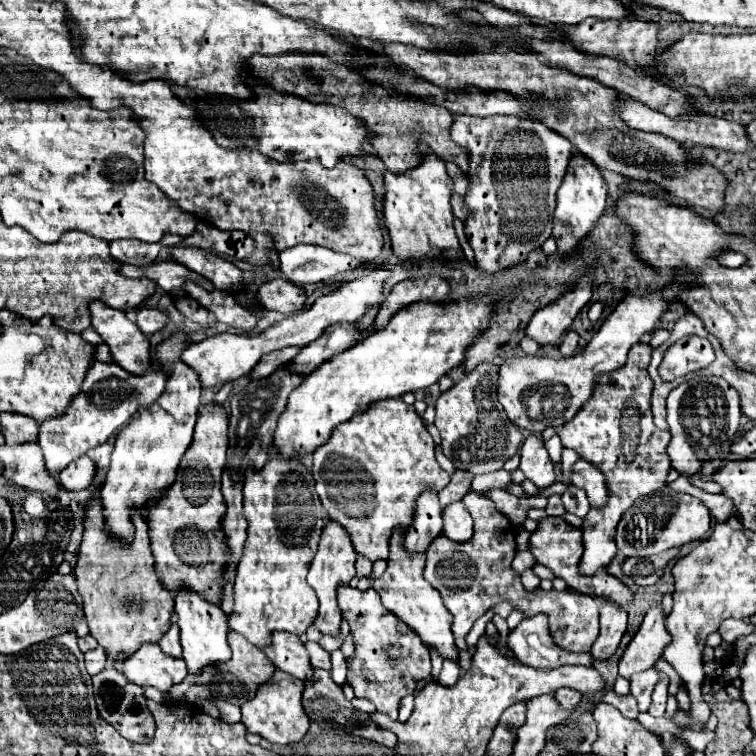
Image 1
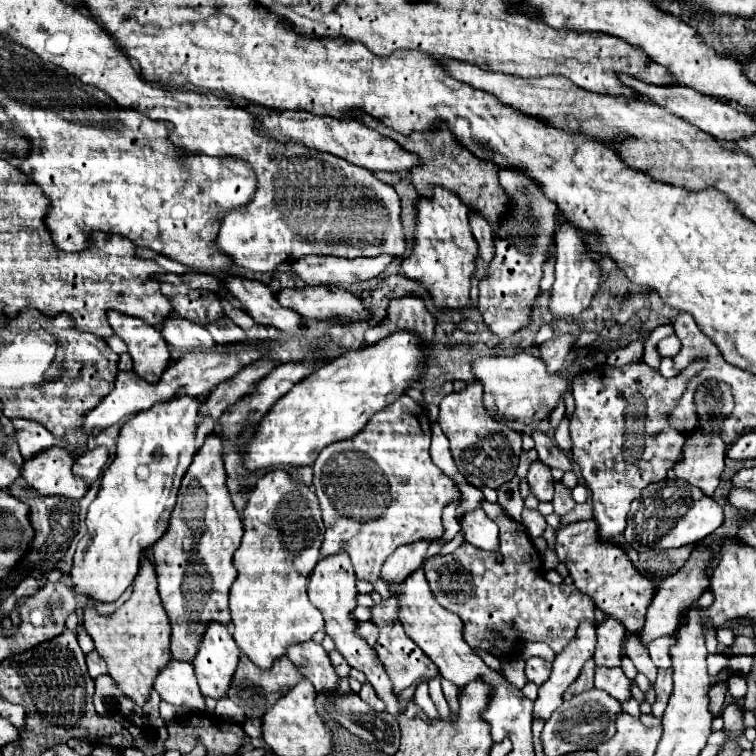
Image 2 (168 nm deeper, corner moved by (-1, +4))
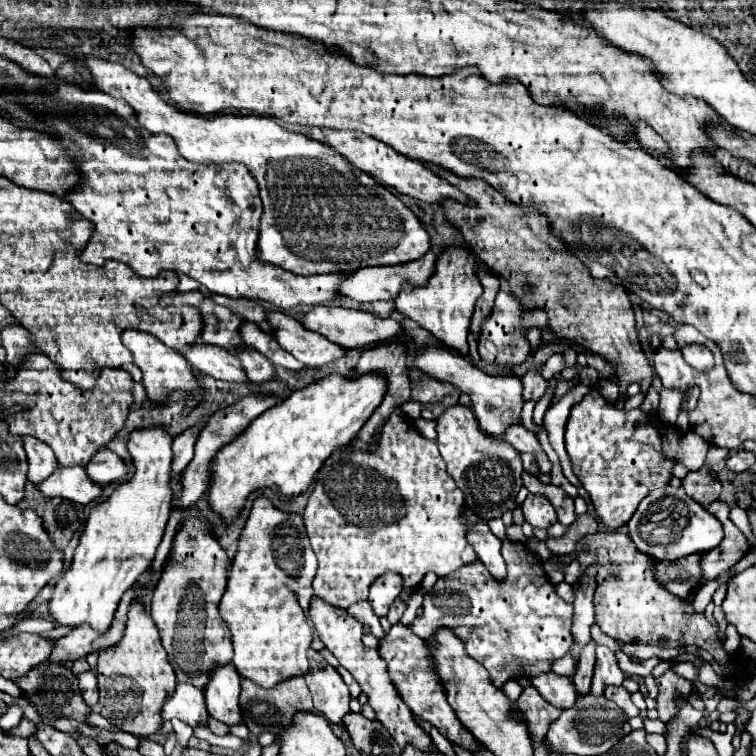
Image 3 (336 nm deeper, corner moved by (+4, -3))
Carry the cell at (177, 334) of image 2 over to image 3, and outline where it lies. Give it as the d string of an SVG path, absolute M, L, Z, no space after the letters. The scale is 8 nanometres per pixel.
M189 344L181 350L183 358L197 370L221 378L221 380L233 380L233 382L247 382L245 372L225 348L215 348L211 344Z

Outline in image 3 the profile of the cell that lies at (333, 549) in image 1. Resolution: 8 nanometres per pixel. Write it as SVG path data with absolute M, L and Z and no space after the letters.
M313 596L311 598L311 606L307 610L307 616L309 620L313 622L315 626L315 632L317 636L321 638L321 642L335 654L335 658L339 660L339 664L343 668L347 668L353 678L359 682L361 686L361 692L367 694L369 698L369 706L377 712L377 720L391 732L391 736L395 738L395 742L403 748L405 744L413 744L415 748L419 750L427 750L433 746L429 734L425 734L411 710L403 704L403 700L399 698L399 694L395 692L395 688L391 686L391 680L387 676L387 664L379 658L377 650L371 650L371 648L365 648L363 642L361 642L361 636L363 636L363 624L357 622L345 608L337 608L337 606L331 606L329 602L325 602L323 598L319 596Z

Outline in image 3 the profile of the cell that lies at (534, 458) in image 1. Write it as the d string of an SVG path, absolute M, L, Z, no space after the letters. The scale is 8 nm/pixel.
M529 494L525 498L525 502L521 504L521 508L523 508L525 520L533 526L549 528L551 524L557 522L555 508L551 508L551 502L543 500L543 496L539 496L539 494Z

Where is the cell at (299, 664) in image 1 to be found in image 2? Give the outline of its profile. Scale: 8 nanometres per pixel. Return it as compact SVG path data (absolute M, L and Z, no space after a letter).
M306 641L302 645L296 645L296 649L292 649L292 653L288 657L302 671L302 675L312 681L312 685L316 687L318 693L338 689L340 679L322 645L314 643L314 641Z

